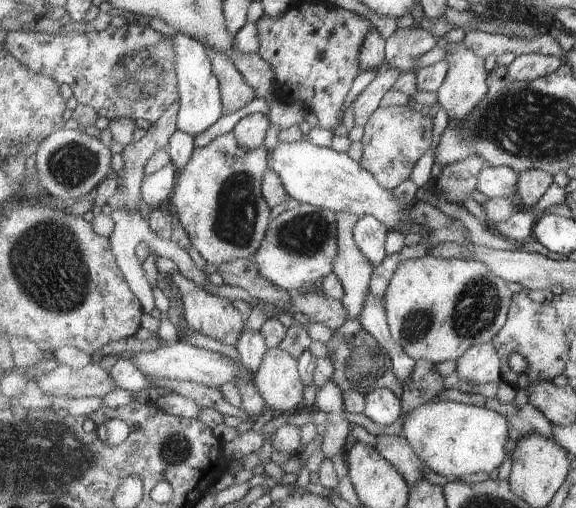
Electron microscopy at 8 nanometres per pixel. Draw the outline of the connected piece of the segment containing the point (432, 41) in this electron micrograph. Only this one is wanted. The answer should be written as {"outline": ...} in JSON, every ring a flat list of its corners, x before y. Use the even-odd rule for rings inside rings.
{"outline":[[421,26,399,28,386,39,386,58,402,73,415,72,416,61,428,51,437,47,439,38]]}

